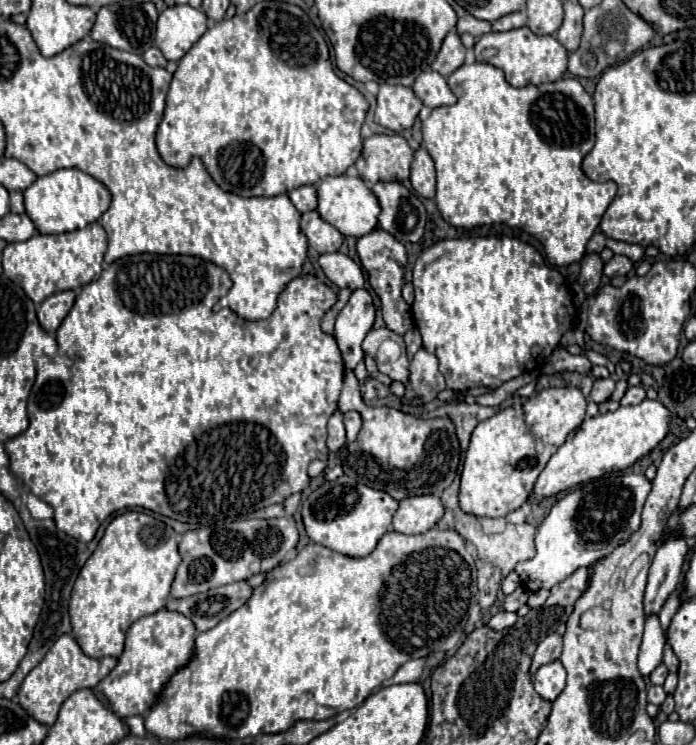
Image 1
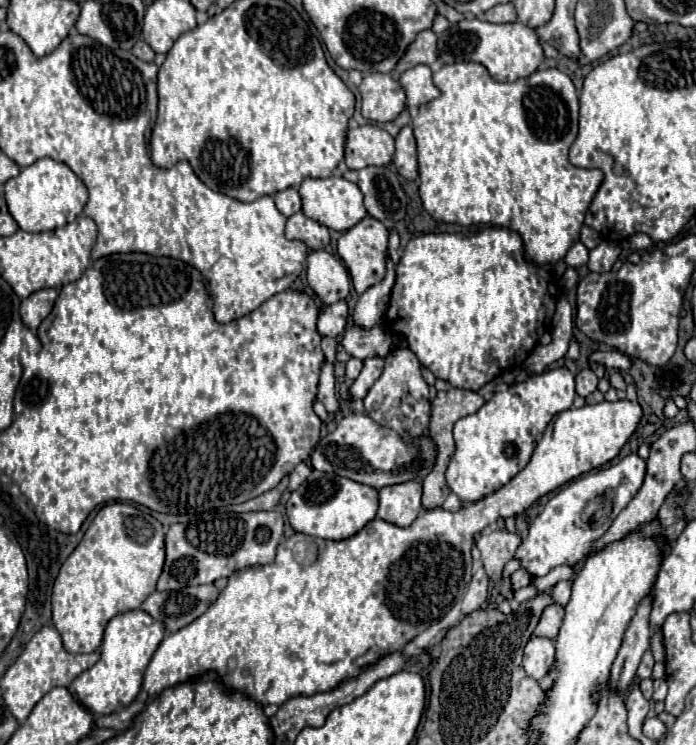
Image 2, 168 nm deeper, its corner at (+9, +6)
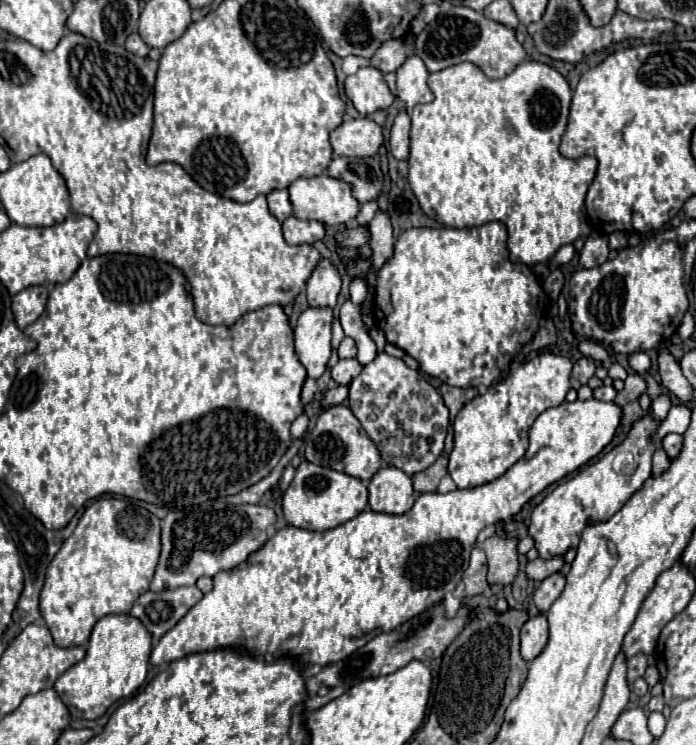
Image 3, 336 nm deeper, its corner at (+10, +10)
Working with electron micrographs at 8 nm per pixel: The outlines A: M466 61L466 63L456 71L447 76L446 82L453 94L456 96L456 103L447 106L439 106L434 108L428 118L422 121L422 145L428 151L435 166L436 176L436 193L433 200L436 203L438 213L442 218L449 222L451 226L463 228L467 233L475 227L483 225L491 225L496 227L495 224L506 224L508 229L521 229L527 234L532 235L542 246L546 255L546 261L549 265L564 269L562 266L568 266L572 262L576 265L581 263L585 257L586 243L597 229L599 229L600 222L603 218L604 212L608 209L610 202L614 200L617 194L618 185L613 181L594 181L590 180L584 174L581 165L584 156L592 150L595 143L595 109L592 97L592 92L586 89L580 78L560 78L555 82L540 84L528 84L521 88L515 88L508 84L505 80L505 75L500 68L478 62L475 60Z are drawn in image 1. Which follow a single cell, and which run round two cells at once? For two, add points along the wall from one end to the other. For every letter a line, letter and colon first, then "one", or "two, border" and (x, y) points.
A: one

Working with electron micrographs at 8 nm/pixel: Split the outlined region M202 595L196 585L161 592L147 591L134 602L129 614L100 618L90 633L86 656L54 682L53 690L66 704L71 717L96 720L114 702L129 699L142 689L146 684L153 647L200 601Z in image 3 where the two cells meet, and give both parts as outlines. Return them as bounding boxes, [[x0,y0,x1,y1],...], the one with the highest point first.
[[129,585,202,646],[53,614,153,720]]

